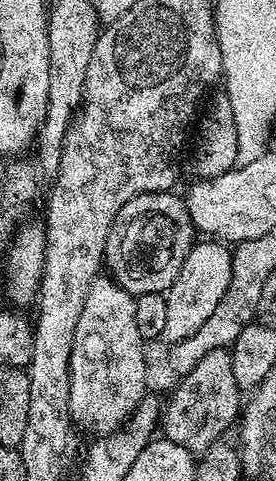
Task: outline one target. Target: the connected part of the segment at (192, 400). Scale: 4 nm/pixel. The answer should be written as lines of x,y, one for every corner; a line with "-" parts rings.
225,348
212,350
186,376
177,381
170,401
165,401
160,412
160,432
165,439
176,442
176,446
184,446
184,450
201,454
216,442
224,433
231,431
230,424
239,419
244,400
236,386
236,378
232,378
232,358

